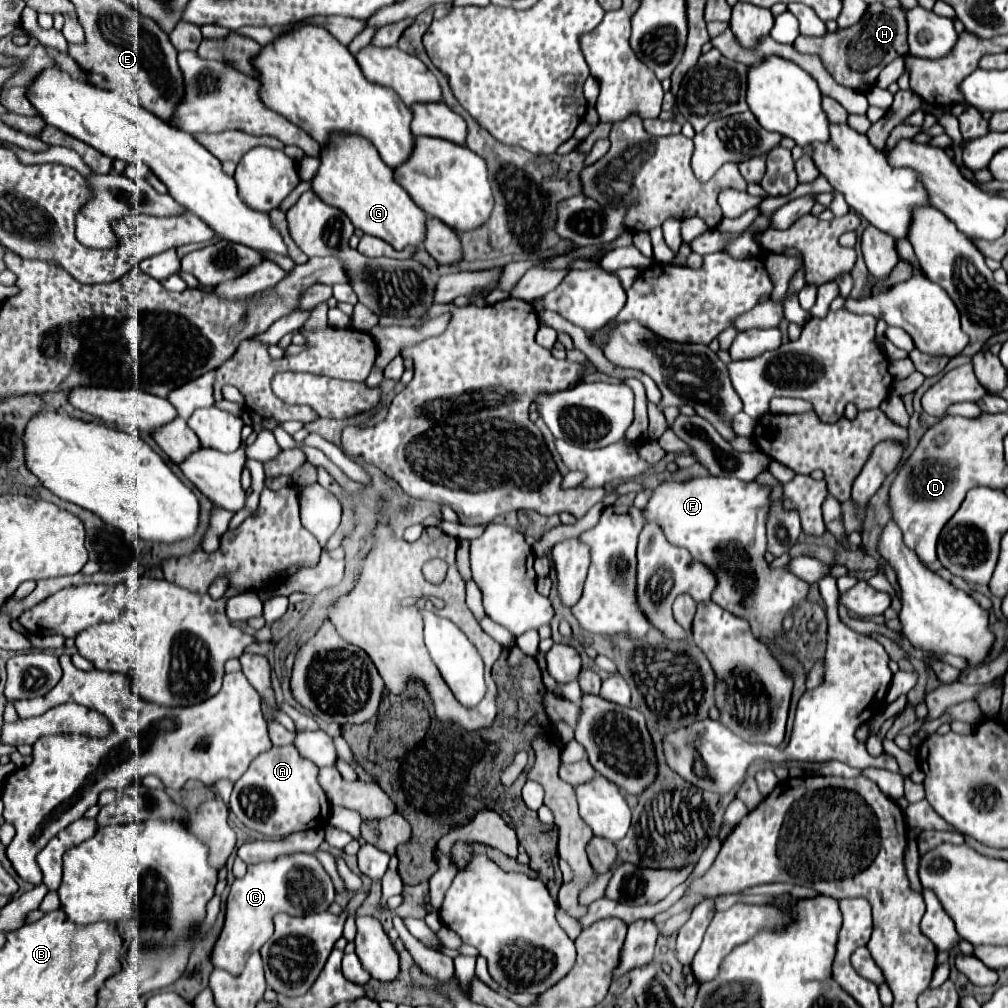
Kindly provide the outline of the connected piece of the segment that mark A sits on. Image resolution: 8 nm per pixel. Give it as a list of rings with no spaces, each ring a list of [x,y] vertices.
[[[292,745],[272,747],[270,751],[260,753],[252,761],[248,771],[236,781],[230,797],[230,811],[240,819],[244,827],[268,839],[272,837],[282,839],[298,831],[324,827],[328,823],[330,803],[326,793],[318,785],[316,777],[318,777],[318,767],[312,761],[302,759]]]

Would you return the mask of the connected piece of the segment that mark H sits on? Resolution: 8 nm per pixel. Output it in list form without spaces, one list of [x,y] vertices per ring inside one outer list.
[[[870,3],[866,13],[858,23],[854,23],[848,29],[836,29],[834,33],[826,33],[826,37],[804,37],[800,35],[794,41],[794,47],[800,53],[814,53],[822,59],[828,73],[844,87],[850,87],[854,91],[868,91],[880,71],[896,59],[896,55],[908,53],[908,41],[906,41],[906,15],[900,7],[888,9],[882,3]]]

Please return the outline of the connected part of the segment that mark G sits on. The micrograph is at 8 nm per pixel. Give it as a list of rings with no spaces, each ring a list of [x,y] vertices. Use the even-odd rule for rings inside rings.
[[[336,137],[328,149],[320,149],[320,167],[316,175],[312,177],[312,191],[316,197],[320,197],[326,205],[336,207],[344,211],[344,215],[352,221],[356,229],[360,229],[366,235],[374,235],[378,239],[384,239],[394,249],[404,249],[406,245],[420,247],[424,233],[426,233],[426,213],[410,199],[410,195],[394,181],[392,169],[380,161],[380,155],[376,153],[374,145],[368,145],[364,137]]]

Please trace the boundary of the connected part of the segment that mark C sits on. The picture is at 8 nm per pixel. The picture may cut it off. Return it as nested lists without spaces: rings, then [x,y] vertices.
[[[310,853],[280,855],[278,859],[272,861],[248,865],[246,875],[232,883],[226,899],[224,927],[210,955],[214,969],[224,969],[232,975],[240,975],[248,955],[260,951],[262,945],[270,939],[272,917],[276,913],[304,917],[308,913],[328,911],[332,901],[334,901],[332,879],[324,871],[320,861]]]

